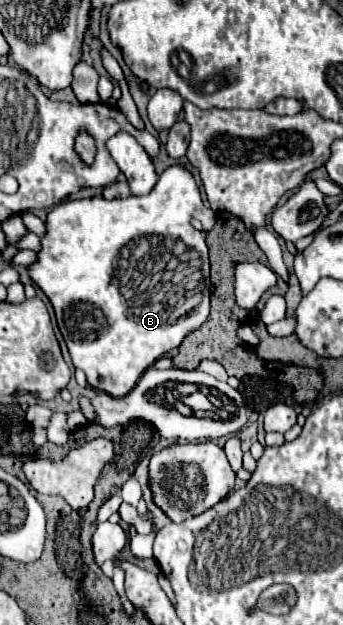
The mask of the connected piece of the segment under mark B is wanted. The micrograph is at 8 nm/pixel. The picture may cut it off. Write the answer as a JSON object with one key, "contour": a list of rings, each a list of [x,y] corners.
{"contour":[[[171,166],[145,196],[69,200],[49,212],[47,234],[41,240],[43,248],[29,274],[55,308],[73,366],[85,372],[93,388],[117,398],[127,396],[157,358],[177,348],[189,332],[207,320],[211,294],[207,244],[205,236],[191,226],[193,212],[199,206],[203,202],[191,172],[181,166]]]}

